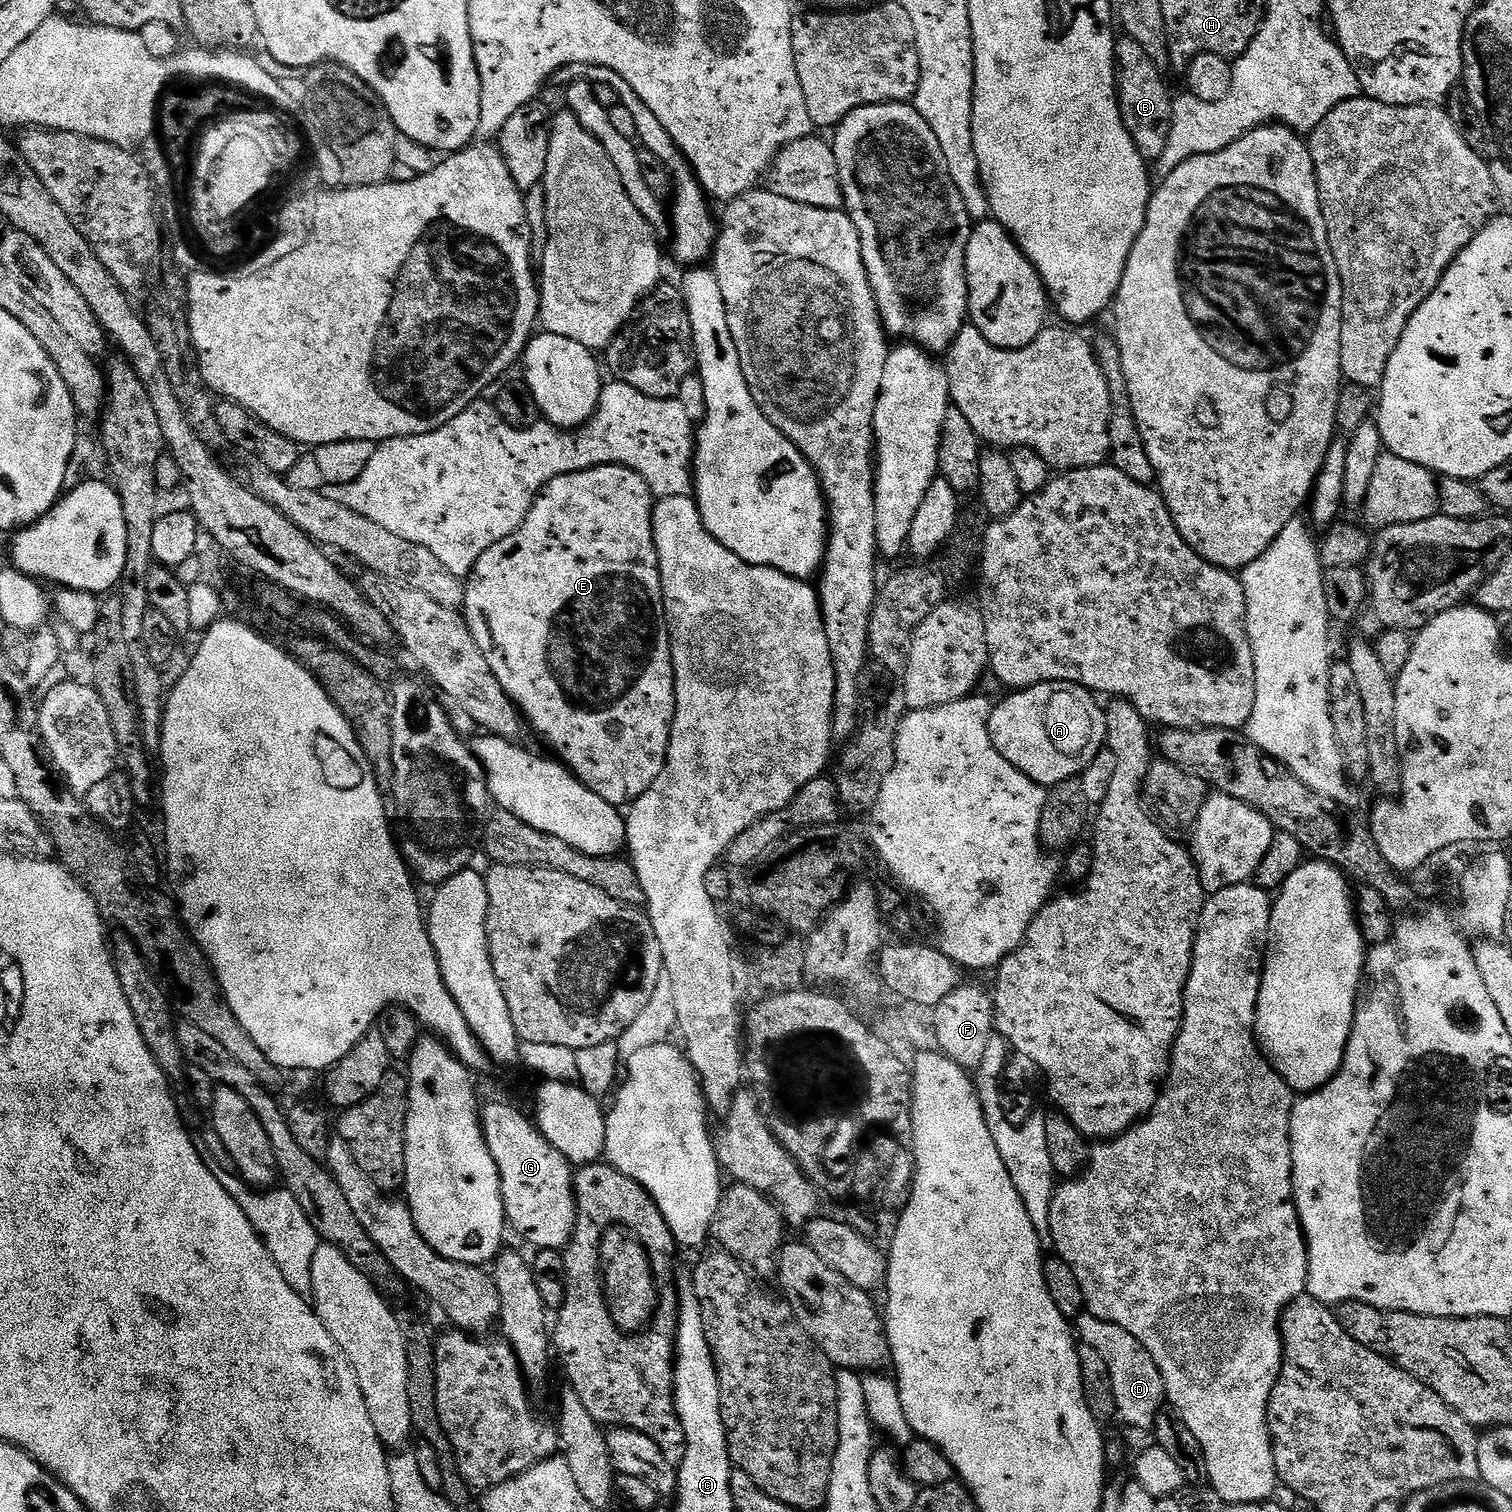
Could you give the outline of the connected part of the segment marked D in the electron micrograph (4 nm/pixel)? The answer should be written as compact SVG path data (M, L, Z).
M1087 1310L1080 1313L1074 1321L1074 1332L1080 1344L1098 1350L1098 1355L1106 1362L1106 1370L1110 1370L1110 1386L1114 1386L1114 1402L1116 1415L1125 1420L1132 1428L1155 1429L1156 1420L1162 1414L1160 1407L1165 1407L1164 1383L1162 1374L1150 1358L1146 1346L1134 1338L1122 1326L1114 1326L1114 1322L1102 1322L1102 1318L1094 1318Z

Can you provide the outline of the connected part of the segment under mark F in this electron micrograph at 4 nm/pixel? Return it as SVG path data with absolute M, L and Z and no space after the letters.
M961 983L936 1009L931 1020L933 1024L935 1047L949 1056L955 1064L965 1070L979 1068L986 1046L994 1035L994 1005L989 989L979 988L976 984Z

